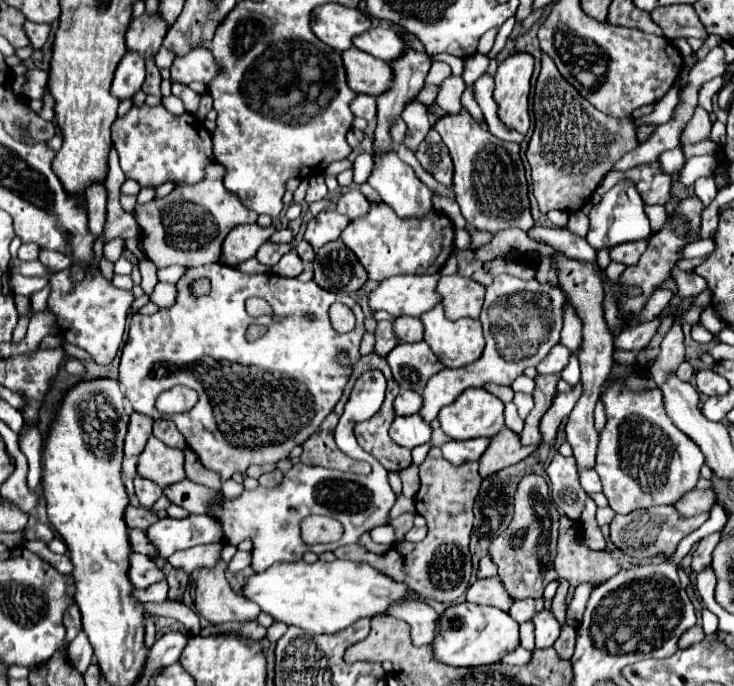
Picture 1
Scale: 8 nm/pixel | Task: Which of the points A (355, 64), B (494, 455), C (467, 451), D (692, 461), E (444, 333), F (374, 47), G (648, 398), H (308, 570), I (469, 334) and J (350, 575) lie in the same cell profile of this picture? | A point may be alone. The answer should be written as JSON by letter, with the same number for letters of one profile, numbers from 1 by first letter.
{"A":1,"B":2,"C":3,"D":4,"E":5,"F":6,"G":4,"H":7,"I":5,"J":7}

